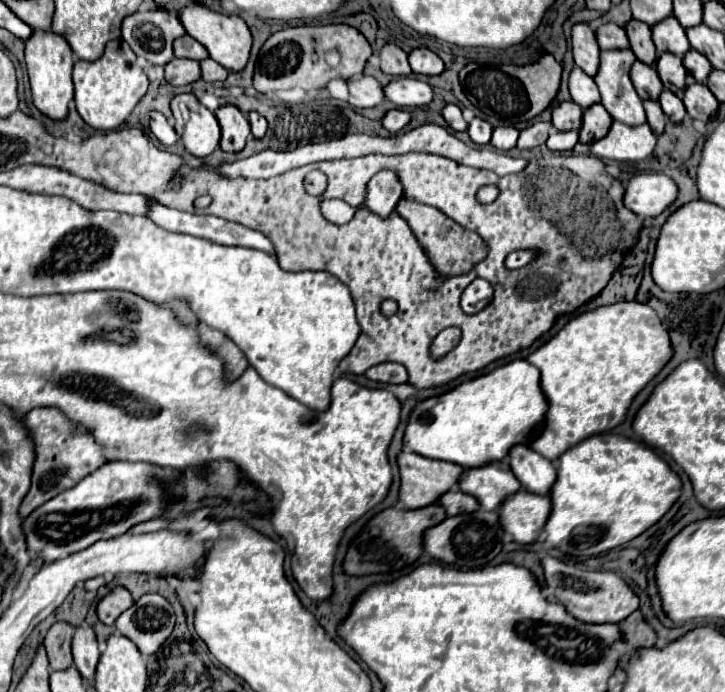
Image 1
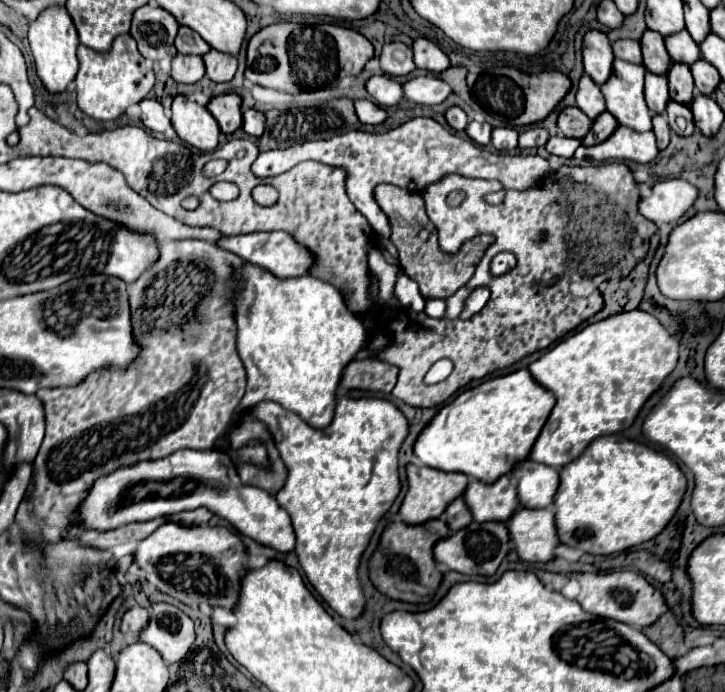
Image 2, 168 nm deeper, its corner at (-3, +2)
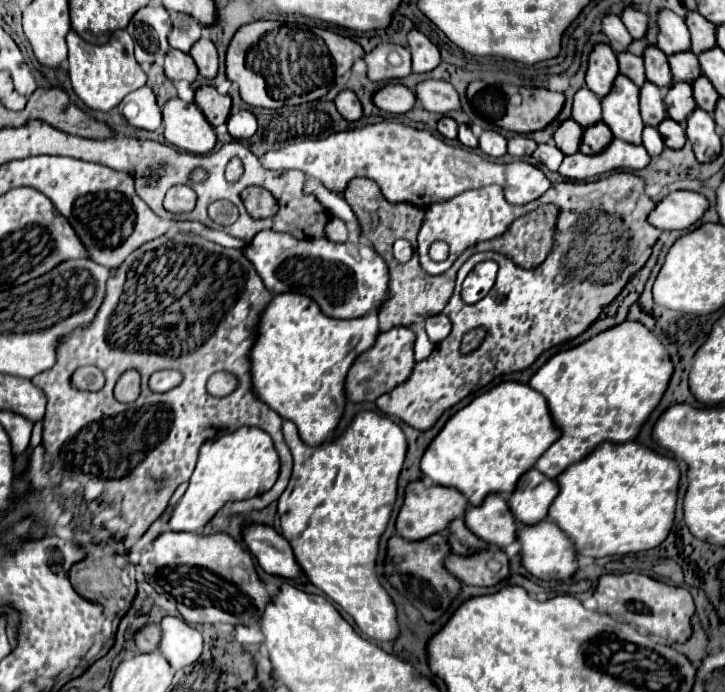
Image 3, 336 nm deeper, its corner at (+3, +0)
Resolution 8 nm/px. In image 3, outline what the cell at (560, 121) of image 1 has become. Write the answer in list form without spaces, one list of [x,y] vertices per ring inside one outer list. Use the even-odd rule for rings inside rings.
[[[567,119],[557,127],[553,139],[563,155],[575,155],[581,145],[581,135],[583,135],[583,127],[573,119]]]

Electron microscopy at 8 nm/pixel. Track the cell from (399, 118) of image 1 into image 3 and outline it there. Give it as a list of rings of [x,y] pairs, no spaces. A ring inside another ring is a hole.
[[[347,89],[335,97],[335,107],[347,121],[357,121],[363,115],[363,109],[361,109],[357,95],[353,91],[347,91]]]

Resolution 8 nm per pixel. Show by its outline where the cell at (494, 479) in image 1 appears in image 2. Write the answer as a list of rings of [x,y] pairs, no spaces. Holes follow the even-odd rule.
[[[511,473],[501,475],[495,483],[471,481],[463,493],[477,521],[507,521],[517,509],[517,485]]]

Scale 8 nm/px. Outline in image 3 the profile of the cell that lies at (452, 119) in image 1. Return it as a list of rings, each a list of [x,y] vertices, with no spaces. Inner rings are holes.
[[[443,117],[437,123],[437,131],[445,137],[445,139],[455,139],[457,137],[457,123],[451,117]]]

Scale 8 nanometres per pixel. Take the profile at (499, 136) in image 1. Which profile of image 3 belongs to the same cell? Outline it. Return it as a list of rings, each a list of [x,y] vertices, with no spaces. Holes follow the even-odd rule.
[[[483,131],[479,135],[479,149],[489,157],[501,157],[507,153],[507,139],[497,131]]]

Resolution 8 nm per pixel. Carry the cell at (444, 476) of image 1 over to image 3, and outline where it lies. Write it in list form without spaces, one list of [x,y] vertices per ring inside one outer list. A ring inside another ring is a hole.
[[[415,481],[415,483],[409,483],[407,485],[407,491],[405,491],[405,503],[401,507],[401,513],[397,517],[397,535],[407,539],[407,541],[421,541],[433,533],[441,533],[449,527],[449,523],[453,519],[459,519],[465,515],[467,511],[467,499],[457,491],[457,489],[451,489],[451,487],[425,487],[423,481]]]

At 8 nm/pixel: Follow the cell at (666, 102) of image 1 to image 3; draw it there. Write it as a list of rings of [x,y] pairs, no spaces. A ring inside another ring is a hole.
[[[665,119],[665,121],[657,127],[657,131],[659,131],[659,135],[663,137],[665,147],[669,147],[669,149],[681,149],[681,147],[685,145],[685,141],[687,141],[683,125],[675,123],[673,119]]]

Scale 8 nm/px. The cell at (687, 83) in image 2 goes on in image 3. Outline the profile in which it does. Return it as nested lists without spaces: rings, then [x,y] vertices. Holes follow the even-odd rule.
[[[675,81],[673,87],[669,89],[667,97],[665,97],[665,105],[667,105],[669,119],[673,119],[677,123],[685,123],[689,113],[693,113],[693,109],[695,109],[695,101],[693,101],[693,95],[691,95],[691,85]]]

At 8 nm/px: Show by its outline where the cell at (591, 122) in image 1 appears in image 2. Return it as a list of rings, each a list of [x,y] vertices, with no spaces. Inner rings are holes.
[[[605,111],[605,113],[601,113],[601,115],[593,121],[589,133],[585,135],[585,139],[583,139],[581,143],[587,145],[587,147],[589,147],[589,145],[597,145],[597,143],[605,141],[615,129],[617,129],[615,117],[613,117],[609,111]]]

